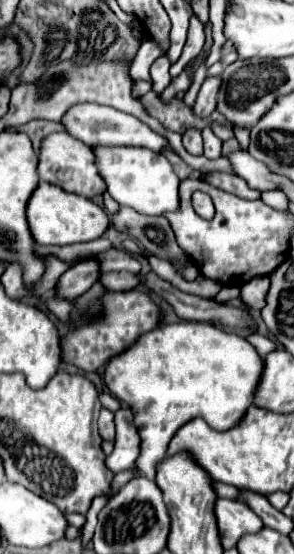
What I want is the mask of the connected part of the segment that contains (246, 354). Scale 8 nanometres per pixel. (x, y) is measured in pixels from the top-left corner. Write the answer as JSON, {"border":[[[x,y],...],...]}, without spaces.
{"border":[[[202,321],[166,323],[148,333],[142,333],[128,349],[110,357],[104,371],[104,383],[118,401],[126,403],[134,411],[134,425],[138,427],[138,435],[142,437],[142,451],[138,455],[134,471],[116,473],[112,479],[112,493],[116,493],[124,483],[136,477],[146,477],[154,481],[156,467],[166,457],[164,451],[172,435],[190,419],[202,417],[216,431],[232,429],[244,417],[246,409],[254,401],[254,391],[258,387],[262,367],[264,367],[262,357],[246,339],[238,337],[236,333],[226,333],[220,327]]]}

